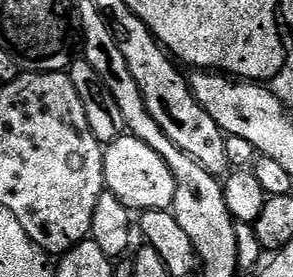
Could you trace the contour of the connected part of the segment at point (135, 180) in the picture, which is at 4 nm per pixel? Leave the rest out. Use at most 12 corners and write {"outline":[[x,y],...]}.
{"outline":[[106,142],[103,184],[132,211],[170,210],[177,182],[153,147]]}

